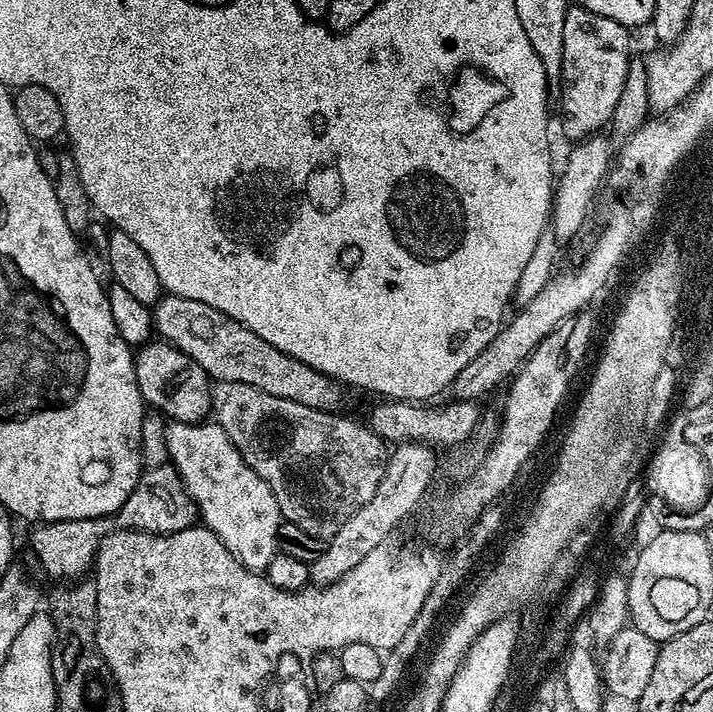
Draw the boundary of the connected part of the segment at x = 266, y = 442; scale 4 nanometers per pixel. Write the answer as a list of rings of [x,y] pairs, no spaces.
[[[221,380],[212,386],[212,412],[215,423],[230,434],[230,442],[238,446],[244,461],[255,470],[258,478],[262,478],[262,482],[266,482],[266,486],[270,486],[270,490],[274,490],[281,517],[306,530],[306,534],[314,534],[314,538],[325,542],[331,540],[359,508],[374,498],[374,490],[378,490],[378,482],[382,482],[386,463],[385,441],[365,423],[347,420],[344,414],[314,410],[302,406],[302,402],[274,398],[274,394],[266,394],[266,390],[246,386],[246,382]]]

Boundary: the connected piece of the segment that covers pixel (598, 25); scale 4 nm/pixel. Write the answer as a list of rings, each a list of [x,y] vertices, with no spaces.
[[[572,6],[566,14],[563,31],[563,53],[560,80],[560,128],[572,142],[584,141],[607,129],[612,122],[614,108],[626,83],[627,68],[632,52],[629,29],[602,18],[579,6]]]

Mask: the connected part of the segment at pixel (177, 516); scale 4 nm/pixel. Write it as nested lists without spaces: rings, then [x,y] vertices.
[[[171,463],[141,471],[140,480],[134,486],[130,498],[122,502],[114,517],[115,527],[133,532],[149,532],[169,536],[178,530],[186,530],[197,523],[196,504],[185,490],[182,478]]]

